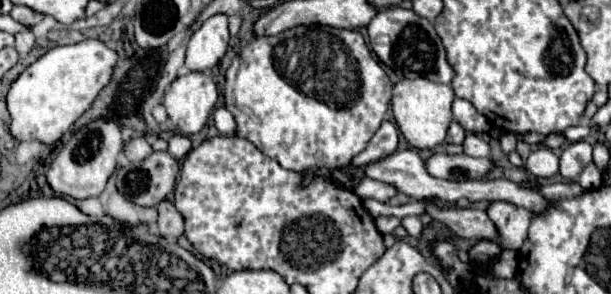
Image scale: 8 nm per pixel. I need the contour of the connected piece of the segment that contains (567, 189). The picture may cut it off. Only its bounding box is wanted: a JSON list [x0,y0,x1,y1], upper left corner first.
[539,180,583,198]

